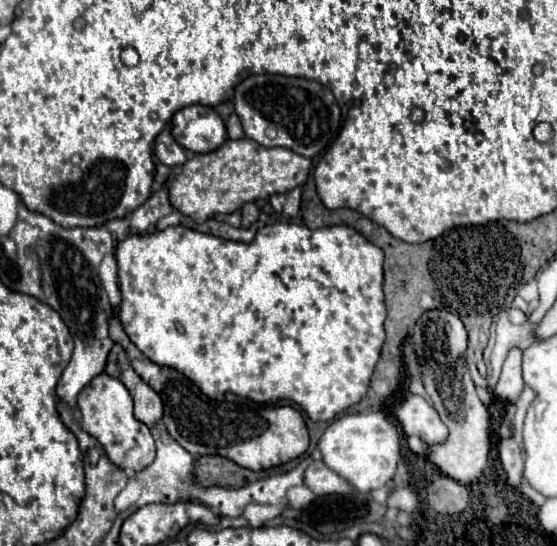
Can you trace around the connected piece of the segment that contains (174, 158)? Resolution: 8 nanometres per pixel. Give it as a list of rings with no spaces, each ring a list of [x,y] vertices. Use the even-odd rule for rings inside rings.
[[[163,130],[157,140],[155,140],[155,156],[159,162],[163,162],[165,166],[181,166],[187,160],[185,150],[173,140],[171,130]]]

